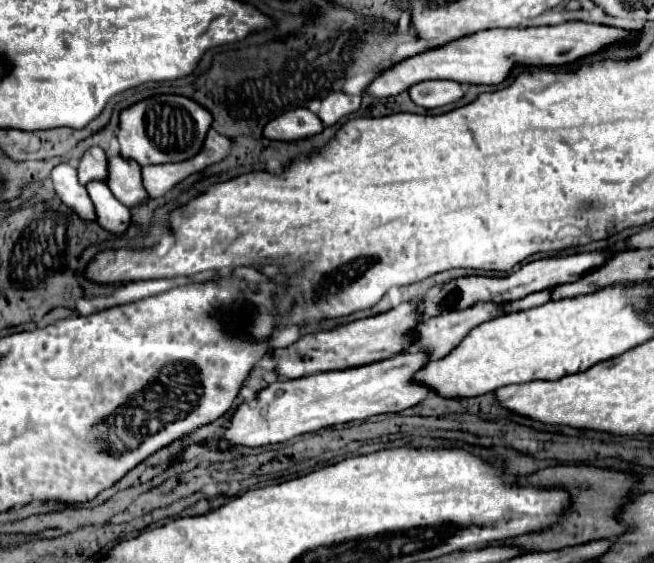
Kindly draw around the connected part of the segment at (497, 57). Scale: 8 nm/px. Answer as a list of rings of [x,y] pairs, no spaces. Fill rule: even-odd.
[[[569,21],[553,27],[525,27],[525,29],[493,29],[479,31],[475,35],[457,39],[445,47],[431,49],[419,53],[399,65],[393,65],[389,71],[377,77],[367,87],[367,93],[373,97],[391,97],[401,91],[413,87],[419,81],[429,79],[453,79],[457,83],[473,83],[473,85],[497,85],[503,83],[515,65],[529,67],[559,67],[567,63],[575,63],[577,59],[595,55],[611,45],[629,43],[637,39],[635,31],[625,31],[607,25],[591,25],[581,21]]]

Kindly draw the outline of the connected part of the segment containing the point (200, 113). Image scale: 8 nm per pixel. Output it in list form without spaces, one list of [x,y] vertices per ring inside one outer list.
[[[155,95],[143,99],[119,113],[119,145],[121,157],[143,165],[161,165],[185,161],[201,149],[207,131],[211,129],[211,113],[199,103],[183,95]]]

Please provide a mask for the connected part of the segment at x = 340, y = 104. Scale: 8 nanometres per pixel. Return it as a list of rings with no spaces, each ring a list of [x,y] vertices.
[[[333,91],[323,99],[317,115],[323,121],[323,125],[329,127],[329,125],[337,123],[341,117],[357,111],[359,105],[361,105],[361,95],[347,95],[341,91]]]

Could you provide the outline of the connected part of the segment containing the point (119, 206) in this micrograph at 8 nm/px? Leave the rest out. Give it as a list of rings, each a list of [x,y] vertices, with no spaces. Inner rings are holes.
[[[87,183],[87,193],[93,201],[97,223],[103,229],[111,233],[123,233],[129,227],[131,221],[129,209],[113,197],[105,183]]]

